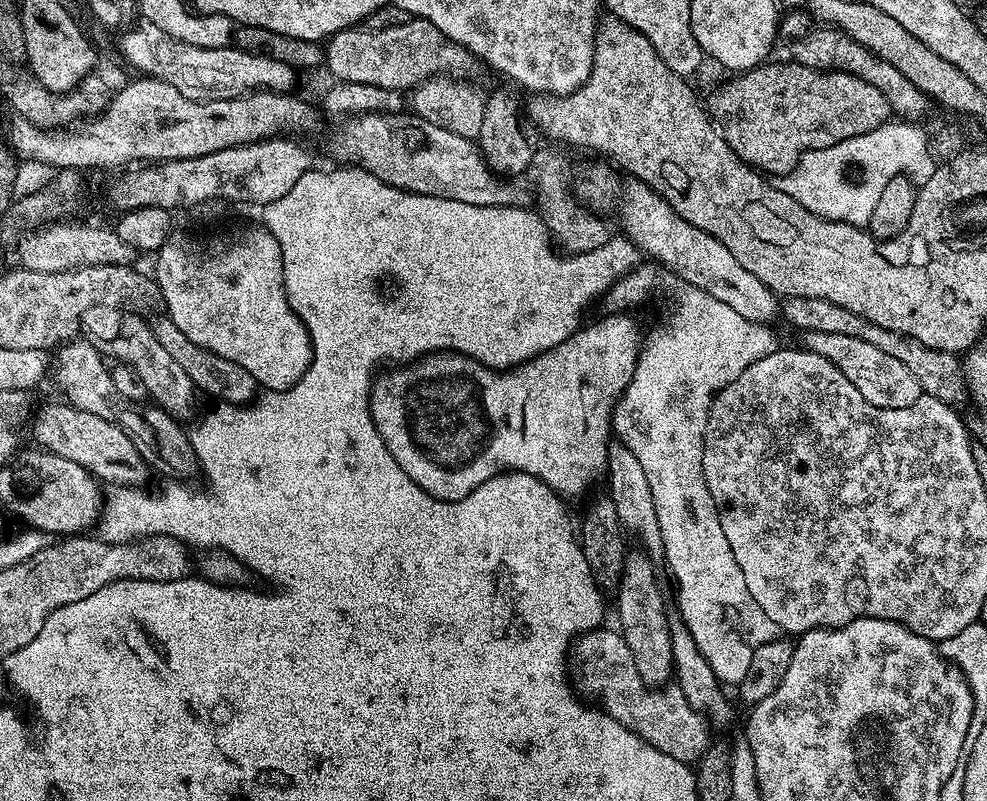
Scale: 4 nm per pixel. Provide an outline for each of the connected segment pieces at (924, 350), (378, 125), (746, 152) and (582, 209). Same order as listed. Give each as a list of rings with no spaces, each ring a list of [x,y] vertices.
[[[790,296],[783,301],[782,316],[783,314],[794,327],[800,328],[799,330],[847,334],[850,338],[862,338],[864,342],[870,342],[870,346],[878,346],[878,350],[890,354],[890,358],[898,358],[898,362],[902,362],[902,366],[906,366],[906,370],[910,370],[910,374],[918,378],[923,395],[933,396],[953,406],[960,406],[968,396],[968,385],[964,382],[964,365],[957,353],[922,346],[922,342],[899,336],[898,333],[886,330],[829,300]]]
[[[369,114],[367,116],[353,116],[345,119],[340,129],[332,136],[332,141],[329,142],[328,148],[332,151],[332,156],[344,166],[355,166],[357,168],[364,168],[370,174],[374,174],[374,178],[378,178],[382,182],[386,182],[390,186],[400,188],[403,192],[413,192],[419,196],[433,196],[434,198],[447,198],[450,202],[466,202],[466,206],[494,206],[495,208],[515,208],[517,206],[524,206],[529,203],[530,192],[523,183],[511,184],[511,179],[505,178],[503,175],[497,174],[490,170],[490,166],[484,160],[483,154],[480,153],[479,147],[473,141],[462,138],[453,132],[447,132],[445,128],[438,126],[430,126],[430,122],[419,118],[411,118],[407,120],[407,115],[404,114]]]
[[[795,62],[787,63],[769,63],[751,72],[733,75],[729,84],[722,85],[713,94],[710,103],[710,115],[718,125],[720,135],[757,172],[772,178],[786,176],[794,171],[796,163],[807,152],[829,148],[846,138],[861,136],[889,123],[893,115],[892,103],[886,94],[882,94],[882,90],[878,90],[878,86],[870,86],[870,82],[854,74],[818,72],[815,68],[807,68]]]
[[[560,146],[548,147],[552,148],[537,147],[533,151],[532,161],[526,173],[526,180],[529,180],[527,183],[534,193],[534,204],[536,200],[535,207],[544,219],[548,234],[565,253],[574,256],[598,250],[598,246],[602,246],[610,238],[608,224],[600,217],[603,215],[589,210],[577,199],[573,189],[572,192],[568,189],[568,156],[564,153],[567,151]]]

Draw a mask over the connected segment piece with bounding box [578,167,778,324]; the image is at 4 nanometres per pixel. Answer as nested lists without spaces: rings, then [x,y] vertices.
[[[611,167],[608,168],[594,168],[580,180],[578,196],[589,209],[604,210],[600,208],[610,208],[616,202],[616,216],[624,227],[623,235],[643,255],[645,252],[646,255],[653,256],[657,261],[652,260],[661,269],[669,268],[677,276],[677,281],[684,281],[698,290],[706,291],[711,297],[730,306],[730,310],[742,314],[742,318],[767,324],[772,322],[771,319],[778,314],[776,294],[750,270],[741,266],[734,254],[730,254],[730,250],[718,242],[718,238],[706,234],[706,230],[698,230],[698,226],[690,226],[690,222],[683,220],[653,188],[641,180],[624,178],[620,182],[615,176],[617,173]]]

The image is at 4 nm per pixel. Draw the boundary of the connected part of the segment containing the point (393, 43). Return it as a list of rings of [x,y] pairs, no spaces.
[[[415,18],[406,22],[406,26],[390,26],[390,30],[366,32],[355,27],[335,32],[326,41],[324,64],[333,81],[378,86],[398,93],[434,76],[472,78],[482,68],[481,61],[462,45],[448,40],[430,22]]]

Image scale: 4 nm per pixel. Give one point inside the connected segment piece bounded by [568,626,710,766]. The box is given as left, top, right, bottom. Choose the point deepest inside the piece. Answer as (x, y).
(601, 666)

